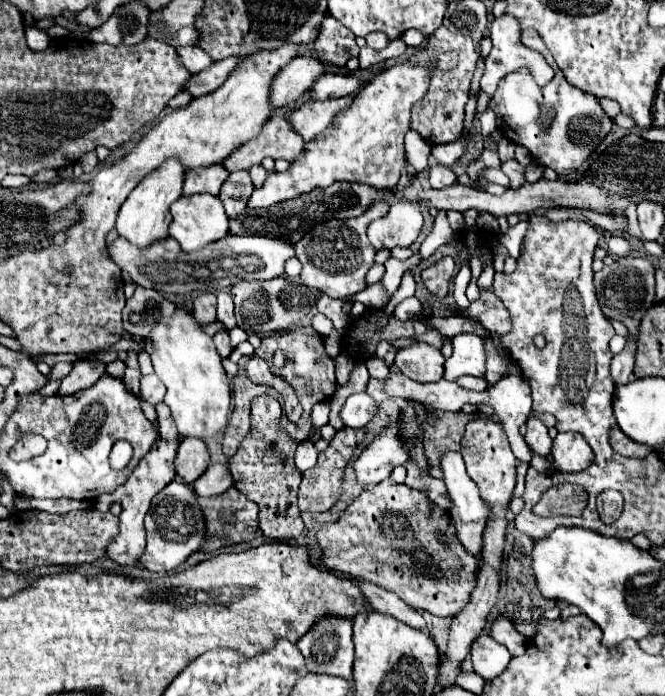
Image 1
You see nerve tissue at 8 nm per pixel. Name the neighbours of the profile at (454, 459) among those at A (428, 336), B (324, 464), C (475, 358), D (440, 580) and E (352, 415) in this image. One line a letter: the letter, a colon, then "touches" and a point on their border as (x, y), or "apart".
A: apart
B: apart
C: apart
D: touches (458, 537)
E: apart

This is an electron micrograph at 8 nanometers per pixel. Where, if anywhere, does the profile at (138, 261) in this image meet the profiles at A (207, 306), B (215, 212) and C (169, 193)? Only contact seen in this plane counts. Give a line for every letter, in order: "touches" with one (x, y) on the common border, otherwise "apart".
A: touches (207, 291)
B: touches (196, 250)
C: touches (145, 246)

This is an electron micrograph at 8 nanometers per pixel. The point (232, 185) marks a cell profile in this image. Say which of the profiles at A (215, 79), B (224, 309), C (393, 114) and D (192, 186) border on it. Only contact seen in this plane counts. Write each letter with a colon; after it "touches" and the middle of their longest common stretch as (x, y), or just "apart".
A: apart
B: apart
C: touches (248, 197)
D: touches (222, 184)

